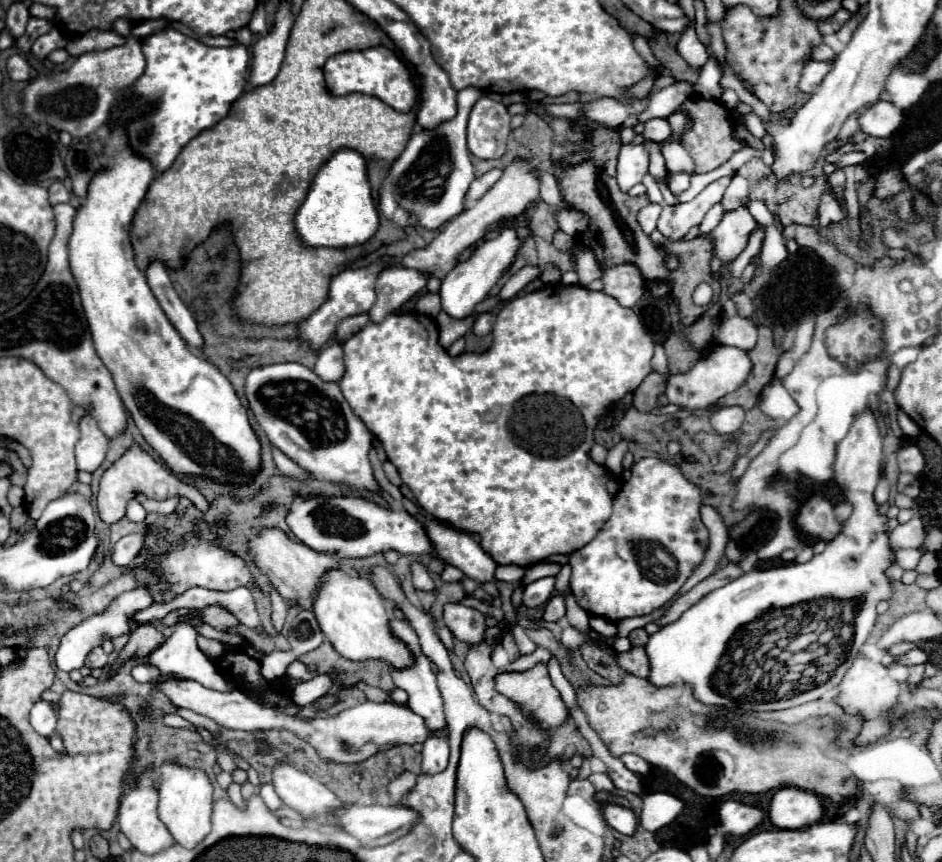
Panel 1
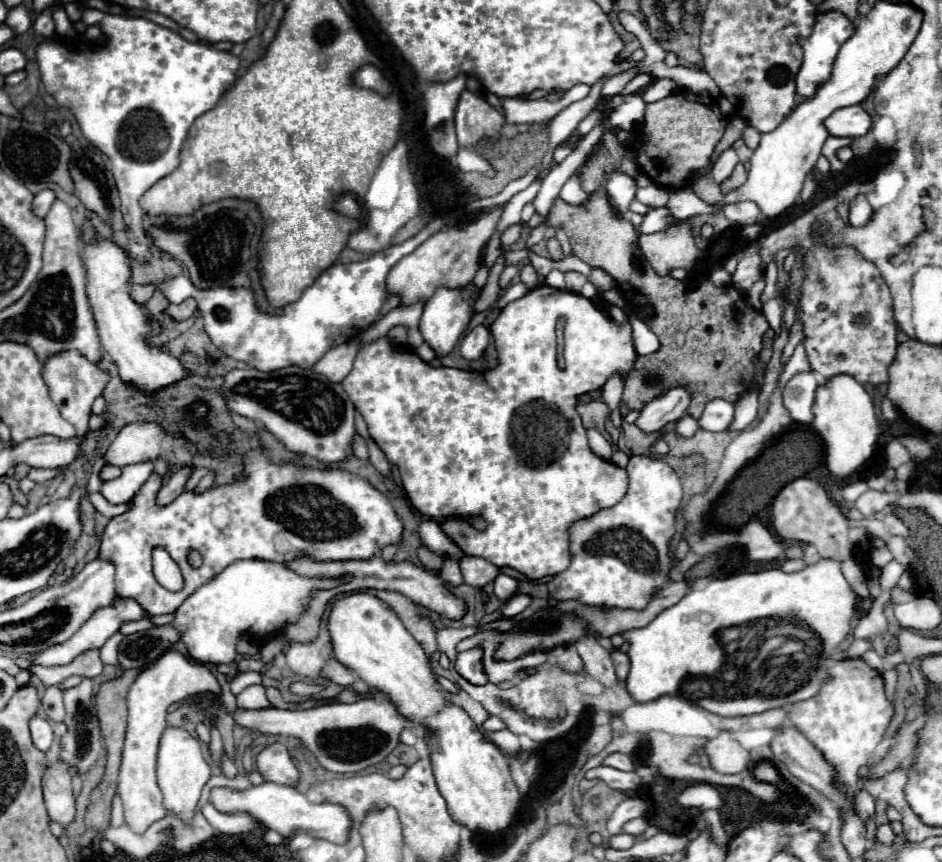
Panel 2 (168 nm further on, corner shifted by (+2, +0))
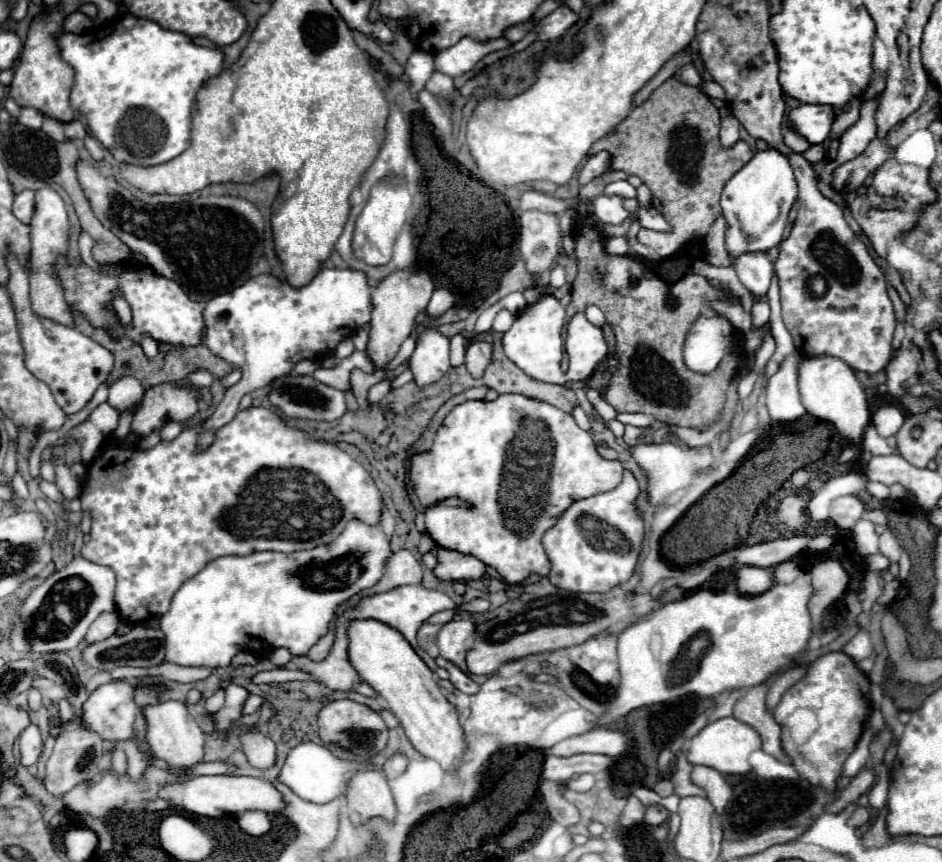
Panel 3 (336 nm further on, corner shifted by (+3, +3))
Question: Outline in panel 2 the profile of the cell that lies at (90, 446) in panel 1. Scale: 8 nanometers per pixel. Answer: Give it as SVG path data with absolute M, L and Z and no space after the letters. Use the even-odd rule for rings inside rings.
M65 350L65 352L51 354L45 358L41 376L49 388L51 400L61 410L61 416L75 426L79 436L85 436L87 422L91 416L91 404L95 402L97 396L103 394L103 390L109 382L109 370L105 370L97 362L91 362L89 358L85 358L79 350Z

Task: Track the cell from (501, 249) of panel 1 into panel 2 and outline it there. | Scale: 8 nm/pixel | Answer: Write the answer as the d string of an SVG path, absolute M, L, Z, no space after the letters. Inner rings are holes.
M465 286L465 288L455 288L455 290L439 288L437 294L433 294L433 298L425 304L423 316L419 322L419 330L425 338L425 344L435 352L437 358L449 356L451 350L455 348L455 344L459 342L461 334L469 326L471 302L473 302L473 286ZM457 290L465 290L465 298L461 298L461 294L457 294Z

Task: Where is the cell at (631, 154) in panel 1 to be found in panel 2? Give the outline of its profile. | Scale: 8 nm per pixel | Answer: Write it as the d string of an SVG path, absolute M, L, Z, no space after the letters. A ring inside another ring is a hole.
M613 172L609 178L607 178L607 184L603 186L605 194L607 194L607 200L611 204L613 210L617 210L615 214L617 216L625 216L625 212L629 210L629 204L631 200L635 198L635 190L637 190L637 184L633 178L629 178L627 174L623 172Z

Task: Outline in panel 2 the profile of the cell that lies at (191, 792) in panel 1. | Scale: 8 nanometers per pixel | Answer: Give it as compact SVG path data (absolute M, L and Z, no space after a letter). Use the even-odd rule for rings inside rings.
M167 726L161 736L159 754L157 754L157 780L163 792L163 804L167 812L173 812L189 822L195 814L201 788L205 786L209 776L211 776L211 768L203 758L203 748L181 748L181 728Z

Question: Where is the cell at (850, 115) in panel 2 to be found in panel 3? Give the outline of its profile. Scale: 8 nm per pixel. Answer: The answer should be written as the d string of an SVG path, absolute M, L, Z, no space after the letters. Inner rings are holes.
M800 105L790 111L790 125L810 143L824 143L832 133L834 119L834 107L828 105Z

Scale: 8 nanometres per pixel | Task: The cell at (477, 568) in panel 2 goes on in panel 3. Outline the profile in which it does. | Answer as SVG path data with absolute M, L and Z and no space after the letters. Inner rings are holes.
M438 549L438 565L434 569L434 575L444 581L472 581L482 579L486 573L486 565L476 559L474 555L450 551L450 549Z

